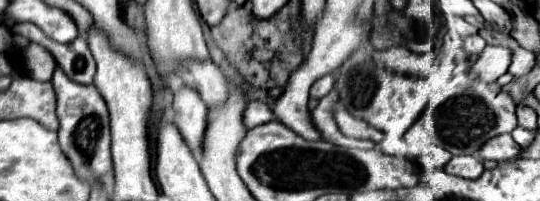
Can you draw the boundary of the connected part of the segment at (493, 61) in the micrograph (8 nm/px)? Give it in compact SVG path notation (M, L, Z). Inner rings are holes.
M486 47L476 65L474 65L474 71L476 71L476 77L486 81L486 83L494 83L500 75L504 75L508 71L512 63L512 49L510 47Z

